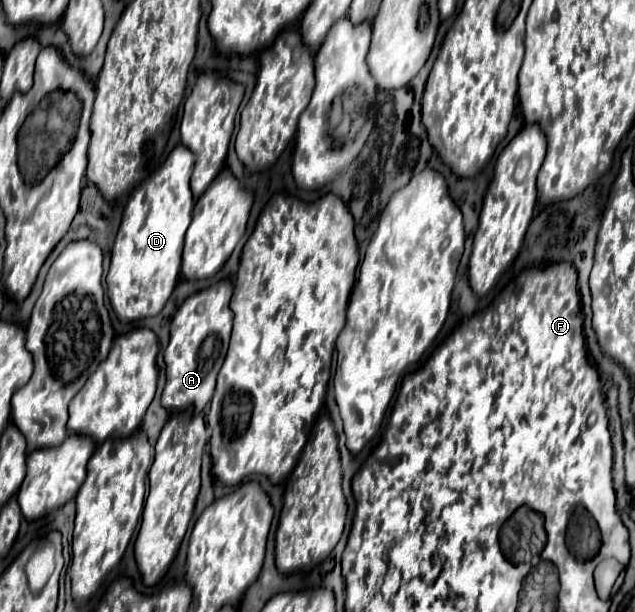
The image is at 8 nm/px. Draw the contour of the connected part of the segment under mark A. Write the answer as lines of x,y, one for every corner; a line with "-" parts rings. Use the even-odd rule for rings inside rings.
221,281
205,291
191,295
173,315
171,321
171,341
165,349
167,365
167,385
163,389
161,405
171,411
185,411
189,407
201,413
213,397
215,375
221,369
227,343
231,337
233,313
229,309
229,299
233,293
231,281

